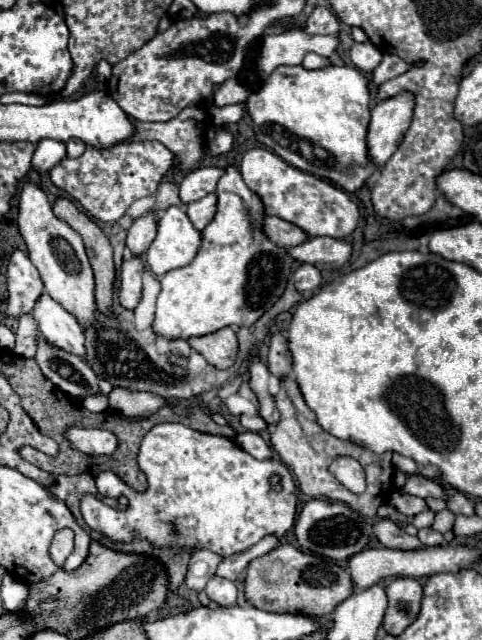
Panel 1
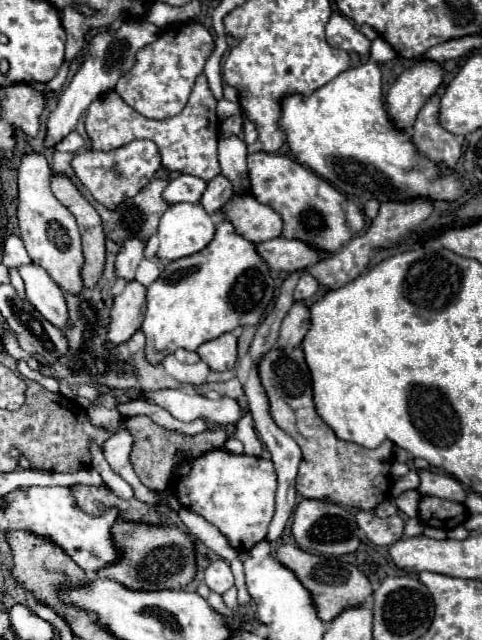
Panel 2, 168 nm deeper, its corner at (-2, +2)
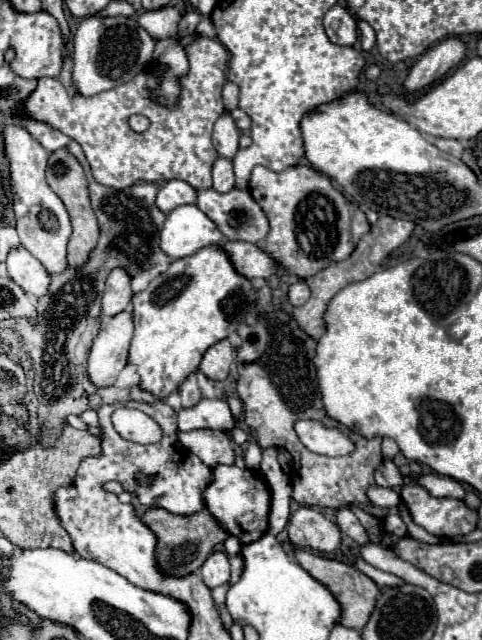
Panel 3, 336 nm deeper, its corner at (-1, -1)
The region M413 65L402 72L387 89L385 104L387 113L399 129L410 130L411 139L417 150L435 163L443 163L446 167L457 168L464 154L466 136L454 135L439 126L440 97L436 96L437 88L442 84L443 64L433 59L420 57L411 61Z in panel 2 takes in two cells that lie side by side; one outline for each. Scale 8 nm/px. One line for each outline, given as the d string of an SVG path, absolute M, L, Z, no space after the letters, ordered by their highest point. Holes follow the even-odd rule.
M420 57L402 72L387 89L385 104L387 113L399 129L408 130L414 125L425 102L436 93L442 84L443 64L433 59Z
M430 96L420 109L410 128L411 139L417 150L435 163L457 168L464 154L466 136L454 135L439 126L440 97Z

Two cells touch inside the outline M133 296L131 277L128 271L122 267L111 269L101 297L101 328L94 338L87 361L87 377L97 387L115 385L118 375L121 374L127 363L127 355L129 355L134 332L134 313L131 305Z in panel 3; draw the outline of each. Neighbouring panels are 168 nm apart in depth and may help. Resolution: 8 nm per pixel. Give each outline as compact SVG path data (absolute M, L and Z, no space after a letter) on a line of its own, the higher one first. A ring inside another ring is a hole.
M122 267L111 269L101 297L101 319L113 317L114 314L122 313L123 310L132 309L133 296L131 277L128 271Z
M132 309L102 320L87 361L87 377L97 387L115 385L127 363L134 332Z

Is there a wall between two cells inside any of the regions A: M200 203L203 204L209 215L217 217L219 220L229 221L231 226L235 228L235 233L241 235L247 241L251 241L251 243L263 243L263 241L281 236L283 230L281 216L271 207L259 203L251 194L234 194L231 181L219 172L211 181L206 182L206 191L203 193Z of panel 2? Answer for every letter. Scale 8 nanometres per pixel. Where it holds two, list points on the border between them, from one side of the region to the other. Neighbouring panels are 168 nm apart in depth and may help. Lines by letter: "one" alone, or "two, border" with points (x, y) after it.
A: two, border (234, 194), (215, 214), (216, 216)

